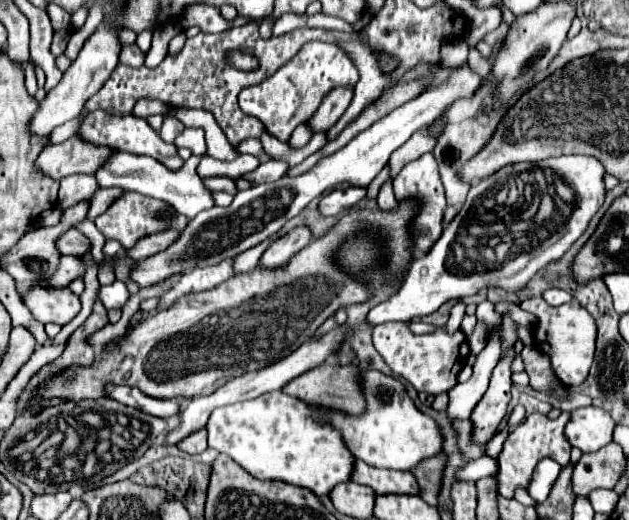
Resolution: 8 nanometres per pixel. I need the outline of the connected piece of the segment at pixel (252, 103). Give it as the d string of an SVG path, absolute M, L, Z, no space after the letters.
M311 41L273 77L265 79L259 85L243 89L239 95L239 105L243 113L257 117L273 137L287 141L297 125L311 119L311 115L317 111L319 103L331 89L355 85L357 81L357 69L353 61L343 53L343 49L331 43Z

